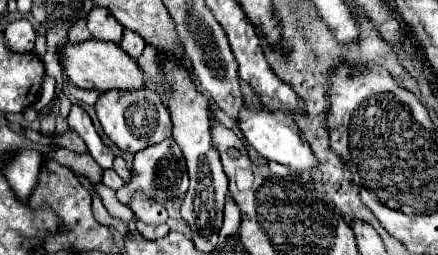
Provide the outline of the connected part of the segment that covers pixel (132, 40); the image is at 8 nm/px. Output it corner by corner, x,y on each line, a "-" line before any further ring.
129,28
123,30
123,40
119,42
119,46
129,54
133,56
135,60
141,56
143,48
145,48
145,40
139,36
139,32
131,32

